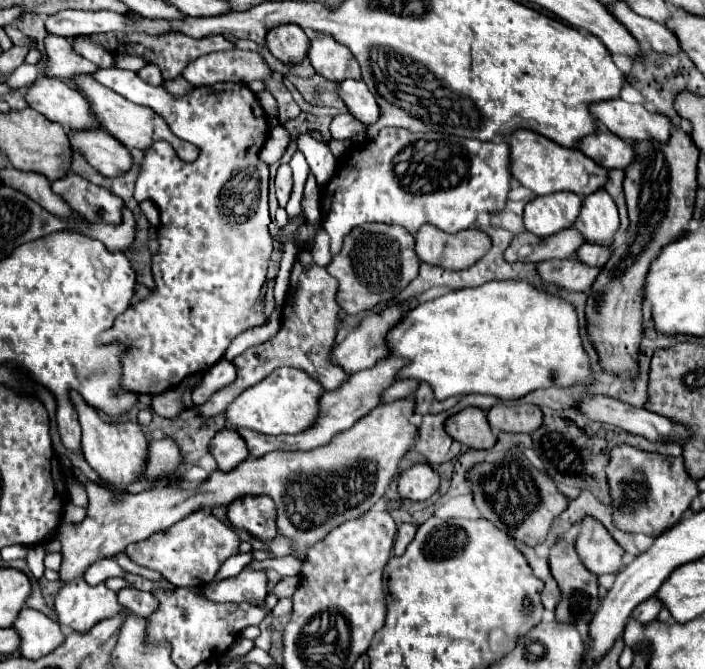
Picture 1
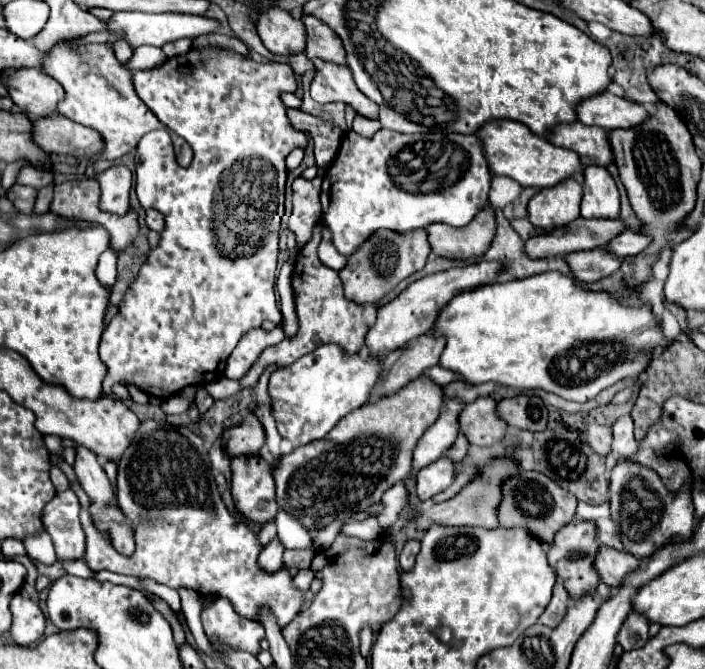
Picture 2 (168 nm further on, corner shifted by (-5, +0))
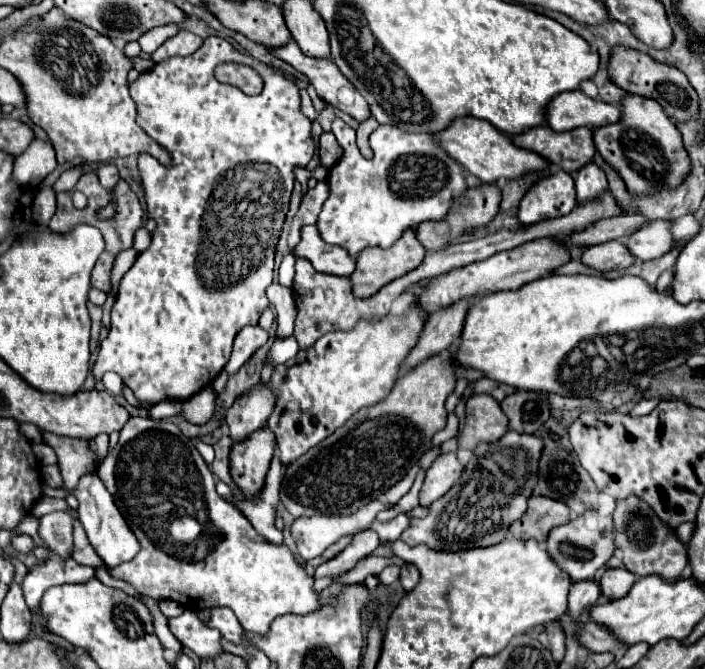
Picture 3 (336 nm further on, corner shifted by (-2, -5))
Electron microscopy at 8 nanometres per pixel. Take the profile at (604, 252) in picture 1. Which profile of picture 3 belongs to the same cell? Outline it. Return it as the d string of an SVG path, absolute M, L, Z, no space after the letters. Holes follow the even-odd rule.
M667 220L647 222L635 234L631 234L625 240L625 244L635 254L635 258L655 260L655 258L667 254L675 246L675 240L671 234L671 222L667 222Z

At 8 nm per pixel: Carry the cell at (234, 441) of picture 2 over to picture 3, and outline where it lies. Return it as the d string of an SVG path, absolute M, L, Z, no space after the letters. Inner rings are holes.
M259 382L255 390L243 394L243 398L237 398L235 406L231 406L231 410L227 410L225 416L231 438L235 442L241 442L241 438L247 438L251 432L265 426L273 406L275 394L271 394L271 386L263 382Z

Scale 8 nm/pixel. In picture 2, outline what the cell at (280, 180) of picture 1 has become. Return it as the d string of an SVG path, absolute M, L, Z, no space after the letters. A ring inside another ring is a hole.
M296 177L292 181L292 215L288 227L296 233L298 247L308 243L314 225L322 217L320 185L322 185L322 177L316 177L312 181Z

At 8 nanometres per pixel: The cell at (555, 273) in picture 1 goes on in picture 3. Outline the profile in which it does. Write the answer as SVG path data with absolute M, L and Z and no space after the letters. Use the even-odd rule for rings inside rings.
M619 240L587 246L581 254L581 262L595 268L595 270L599 270L599 272L621 270L621 268L627 268L627 266L635 264L635 260L637 258Z

